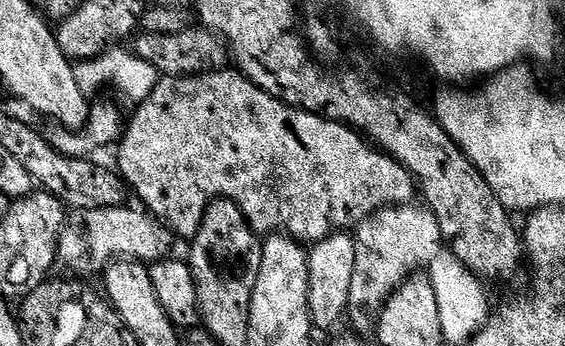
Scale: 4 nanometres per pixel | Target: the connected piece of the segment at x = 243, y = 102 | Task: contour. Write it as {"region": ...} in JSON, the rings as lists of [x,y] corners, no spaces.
{"region":[[[235,69],[222,71],[209,71],[206,75],[188,75],[186,77],[163,77],[158,80],[156,87],[149,93],[146,100],[140,102],[134,109],[135,116],[126,124],[122,138],[117,143],[119,149],[119,165],[117,171],[122,176],[123,182],[132,192],[139,194],[139,199],[144,208],[151,215],[163,221],[170,221],[178,213],[179,207],[187,207],[194,199],[204,197],[223,196],[231,199],[239,207],[247,219],[250,228],[262,233],[286,233],[294,240],[318,241],[324,238],[327,226],[332,223],[332,228],[347,229],[358,224],[359,220],[368,213],[382,208],[384,205],[407,205],[417,195],[415,176],[406,171],[392,155],[372,145],[360,132],[350,128],[346,123],[337,119],[327,119],[323,115],[315,115],[312,111],[300,111],[298,107],[288,107],[282,99],[275,99],[269,93],[250,83],[246,75]]]}

